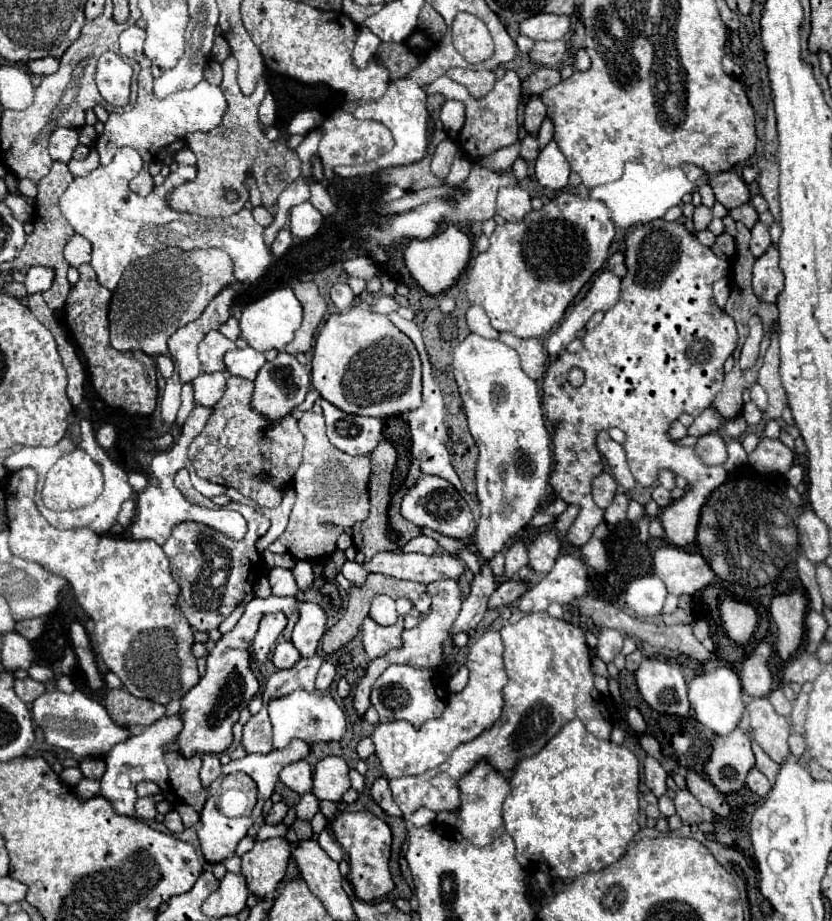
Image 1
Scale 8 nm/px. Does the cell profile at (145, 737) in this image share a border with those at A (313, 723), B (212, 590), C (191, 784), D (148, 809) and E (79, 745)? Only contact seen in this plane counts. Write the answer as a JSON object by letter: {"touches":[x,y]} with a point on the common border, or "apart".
{"A":"apart","B":"apart","C":{"touches":[167,772]},"D":{"touches":[134,805]},"E":{"touches":[118,742]}}

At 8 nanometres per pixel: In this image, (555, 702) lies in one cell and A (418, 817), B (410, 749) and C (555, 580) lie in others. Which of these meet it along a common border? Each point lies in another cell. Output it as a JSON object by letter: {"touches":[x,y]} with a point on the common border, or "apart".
{"A":{"touches":[419,808]},"B":{"touches":[483,730]},"C":{"touches":[536,611]}}

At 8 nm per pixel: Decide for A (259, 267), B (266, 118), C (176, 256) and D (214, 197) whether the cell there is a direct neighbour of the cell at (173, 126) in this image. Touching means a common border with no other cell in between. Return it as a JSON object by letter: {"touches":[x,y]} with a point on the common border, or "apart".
{"A":{"touches":[115,152]},"B":"apart","C":"apart","D":{"touches":[221,116]}}

